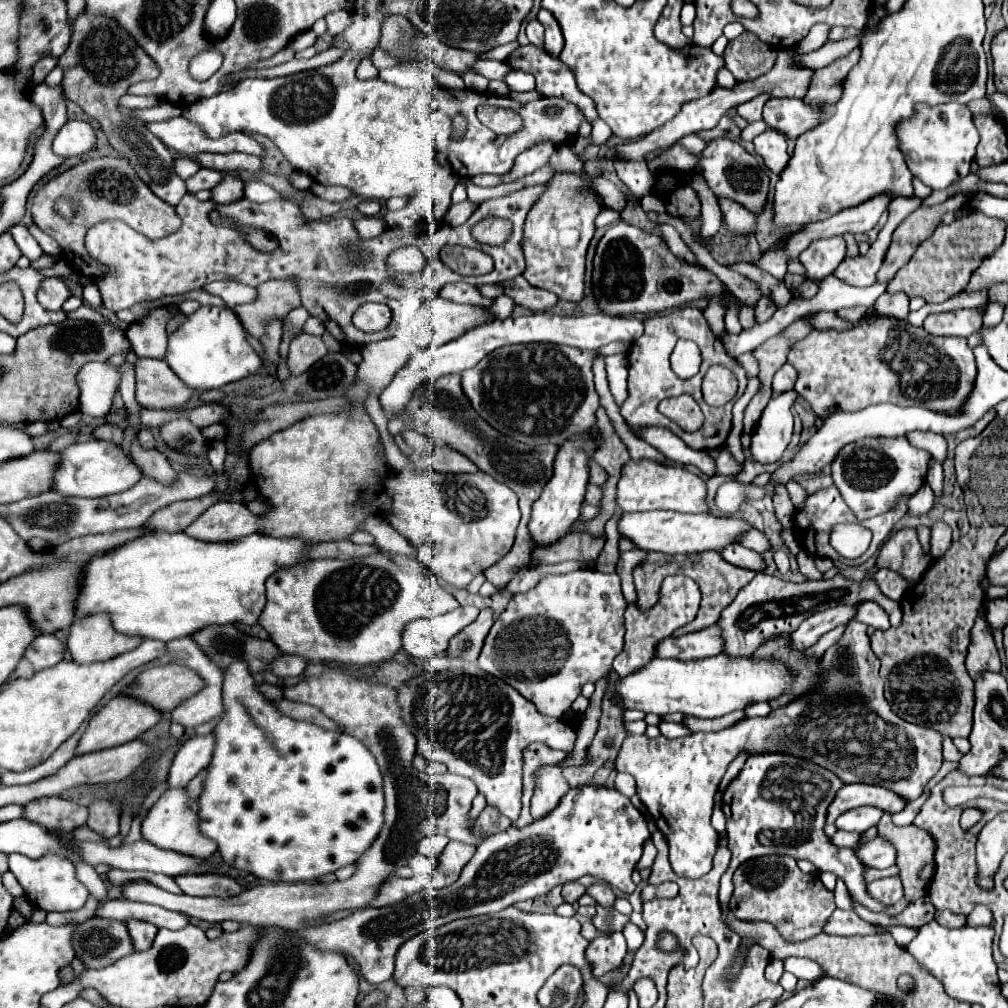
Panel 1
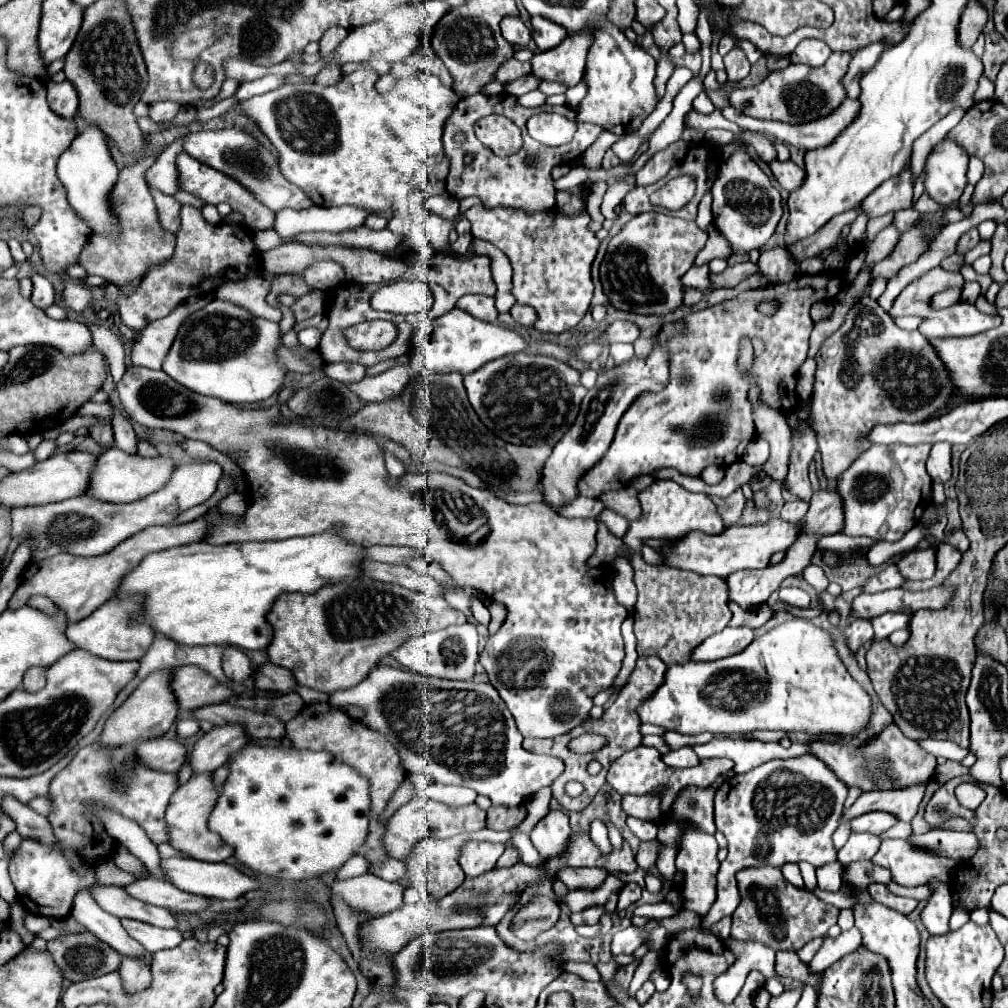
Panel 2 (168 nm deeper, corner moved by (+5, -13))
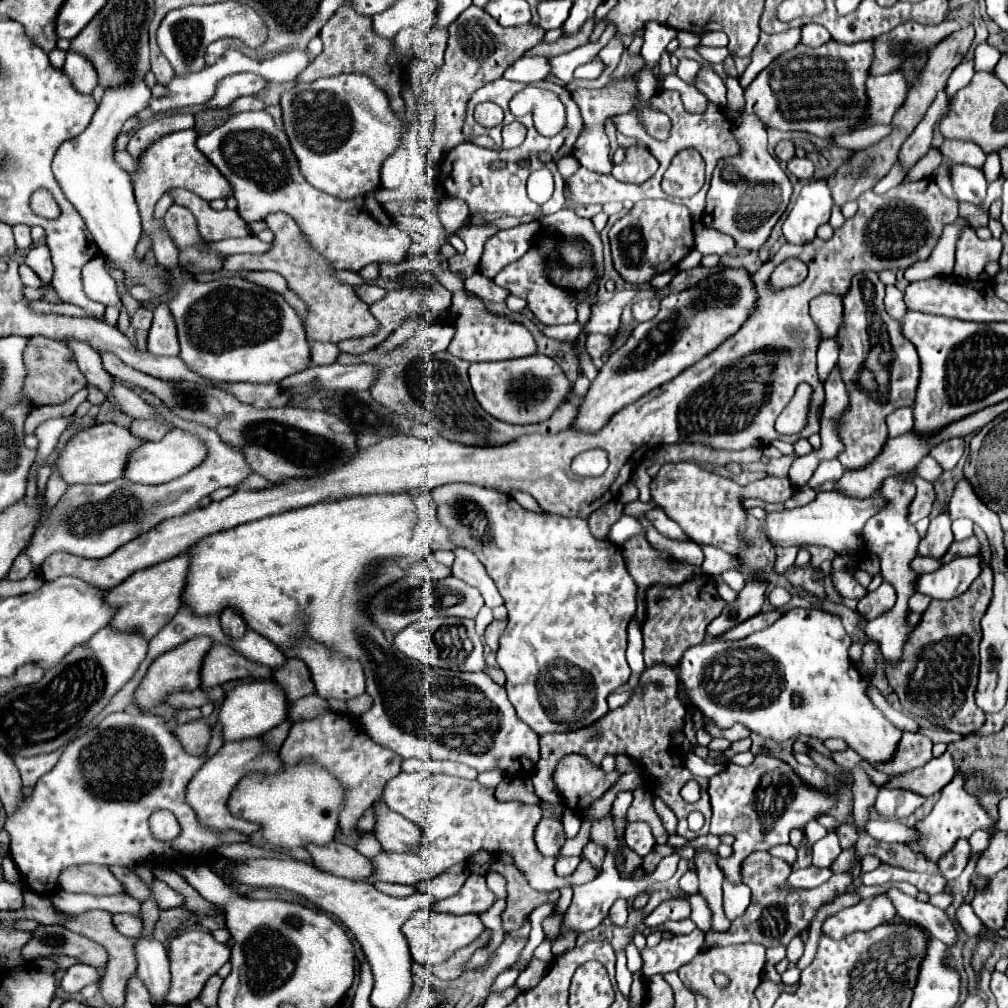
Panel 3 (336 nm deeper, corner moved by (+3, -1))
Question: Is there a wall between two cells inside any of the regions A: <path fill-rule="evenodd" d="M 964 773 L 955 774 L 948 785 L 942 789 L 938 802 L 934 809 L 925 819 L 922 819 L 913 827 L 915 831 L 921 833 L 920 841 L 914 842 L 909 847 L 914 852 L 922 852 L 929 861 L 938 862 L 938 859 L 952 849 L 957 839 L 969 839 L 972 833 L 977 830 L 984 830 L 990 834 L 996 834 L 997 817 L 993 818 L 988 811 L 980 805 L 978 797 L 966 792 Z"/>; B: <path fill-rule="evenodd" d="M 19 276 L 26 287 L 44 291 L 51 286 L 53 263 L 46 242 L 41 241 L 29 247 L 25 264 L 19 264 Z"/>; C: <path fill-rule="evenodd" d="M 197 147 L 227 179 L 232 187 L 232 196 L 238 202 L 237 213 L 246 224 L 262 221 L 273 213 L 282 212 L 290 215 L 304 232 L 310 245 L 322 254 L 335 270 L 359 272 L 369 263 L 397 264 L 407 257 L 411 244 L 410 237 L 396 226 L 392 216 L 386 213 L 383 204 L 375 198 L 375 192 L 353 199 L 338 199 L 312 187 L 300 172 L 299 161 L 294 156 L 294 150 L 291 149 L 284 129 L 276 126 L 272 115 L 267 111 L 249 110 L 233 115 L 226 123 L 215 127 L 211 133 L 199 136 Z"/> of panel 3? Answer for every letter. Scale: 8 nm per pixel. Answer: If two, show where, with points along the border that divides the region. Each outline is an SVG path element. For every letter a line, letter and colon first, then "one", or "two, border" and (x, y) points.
A: one
B: two, border (25, 263), (43, 282), (50, 284)
C: one

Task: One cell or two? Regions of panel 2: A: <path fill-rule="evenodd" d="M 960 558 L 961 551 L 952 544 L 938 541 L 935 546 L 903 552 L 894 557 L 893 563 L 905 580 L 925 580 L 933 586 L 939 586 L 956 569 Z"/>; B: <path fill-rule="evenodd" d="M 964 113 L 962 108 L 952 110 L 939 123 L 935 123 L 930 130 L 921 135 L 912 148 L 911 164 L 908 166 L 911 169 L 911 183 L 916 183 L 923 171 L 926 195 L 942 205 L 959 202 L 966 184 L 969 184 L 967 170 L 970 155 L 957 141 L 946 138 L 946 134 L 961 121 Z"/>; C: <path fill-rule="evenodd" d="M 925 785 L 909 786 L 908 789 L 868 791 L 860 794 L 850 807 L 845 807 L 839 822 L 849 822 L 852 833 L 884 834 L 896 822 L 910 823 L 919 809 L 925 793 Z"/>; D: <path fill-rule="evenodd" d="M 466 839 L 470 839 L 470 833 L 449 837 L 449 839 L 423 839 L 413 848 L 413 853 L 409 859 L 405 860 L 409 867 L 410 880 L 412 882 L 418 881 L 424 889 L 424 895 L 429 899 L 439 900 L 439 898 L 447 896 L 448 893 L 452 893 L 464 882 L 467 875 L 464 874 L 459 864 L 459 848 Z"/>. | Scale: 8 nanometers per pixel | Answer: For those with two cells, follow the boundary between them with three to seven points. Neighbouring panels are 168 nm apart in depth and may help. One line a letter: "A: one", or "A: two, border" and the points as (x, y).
A: two, border (935, 546), (935, 568), (930, 581)
B: two, border (945, 138), (942, 138), (925, 157), (923, 170)
C: two, border (899, 819), (889, 812), (873, 810), (859, 814), (849, 822)
D: one

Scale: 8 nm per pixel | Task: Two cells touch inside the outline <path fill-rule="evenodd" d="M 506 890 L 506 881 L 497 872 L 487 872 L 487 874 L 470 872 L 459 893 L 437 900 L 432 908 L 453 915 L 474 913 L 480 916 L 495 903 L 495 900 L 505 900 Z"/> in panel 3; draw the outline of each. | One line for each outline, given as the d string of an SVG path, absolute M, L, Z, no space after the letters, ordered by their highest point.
M470 872L459 893L446 899L437 900L433 910L453 915L474 913L481 915L495 903L495 895L488 889L485 874Z
M487 872L485 874L488 889L495 895L495 900L506 899L506 881L497 872Z

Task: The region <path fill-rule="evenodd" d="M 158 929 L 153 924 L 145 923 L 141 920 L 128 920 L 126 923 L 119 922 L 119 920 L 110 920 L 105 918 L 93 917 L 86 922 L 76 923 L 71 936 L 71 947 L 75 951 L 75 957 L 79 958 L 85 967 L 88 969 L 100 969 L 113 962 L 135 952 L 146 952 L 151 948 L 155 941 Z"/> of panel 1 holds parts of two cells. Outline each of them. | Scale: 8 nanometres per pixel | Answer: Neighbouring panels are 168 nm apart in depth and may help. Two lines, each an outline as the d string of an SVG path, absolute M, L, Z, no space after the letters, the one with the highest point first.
M98 917L76 923L71 947L88 969L109 966L134 952L126 923Z
M128 920L126 922L129 937L135 952L146 952L155 941L158 929L153 924L141 920Z

